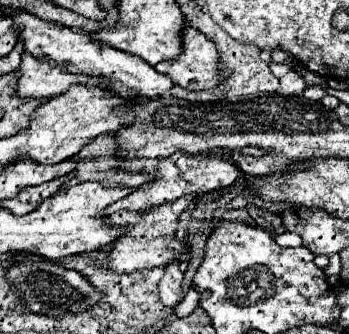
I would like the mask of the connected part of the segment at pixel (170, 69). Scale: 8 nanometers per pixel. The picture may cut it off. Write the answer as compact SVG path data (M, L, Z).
M187 26L181 30L181 56L159 62L155 70L167 74L181 88L205 90L219 82L217 60L215 44L201 32Z

